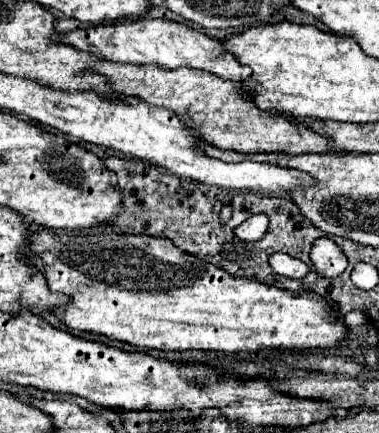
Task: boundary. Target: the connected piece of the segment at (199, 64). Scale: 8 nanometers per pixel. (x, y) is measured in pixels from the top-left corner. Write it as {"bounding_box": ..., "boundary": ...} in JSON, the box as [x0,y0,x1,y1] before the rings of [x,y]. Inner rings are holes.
{"bounding_box":[63,20,251,80],"boundary":[[[127,20],[119,24],[101,24],[87,30],[73,30],[63,36],[63,42],[79,48],[89,50],[95,54],[103,54],[111,62],[127,62],[127,64],[155,64],[165,70],[173,68],[199,68],[211,72],[223,80],[247,80],[251,76],[251,68],[239,64],[231,52],[223,48],[223,44],[215,38],[209,38],[201,30],[189,28],[181,22],[171,20]]]}

